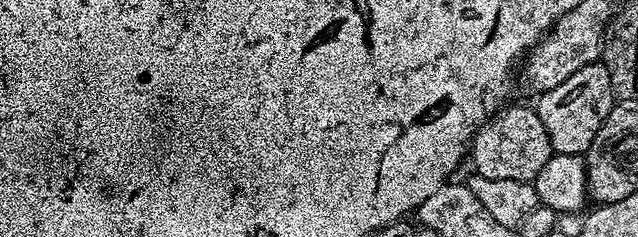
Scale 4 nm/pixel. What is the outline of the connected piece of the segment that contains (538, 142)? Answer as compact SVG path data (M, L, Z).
M534 107L506 108L492 115L472 136L469 160L475 163L474 171L485 178L534 181L541 166L545 166L553 154L549 134L545 134L545 126Z

